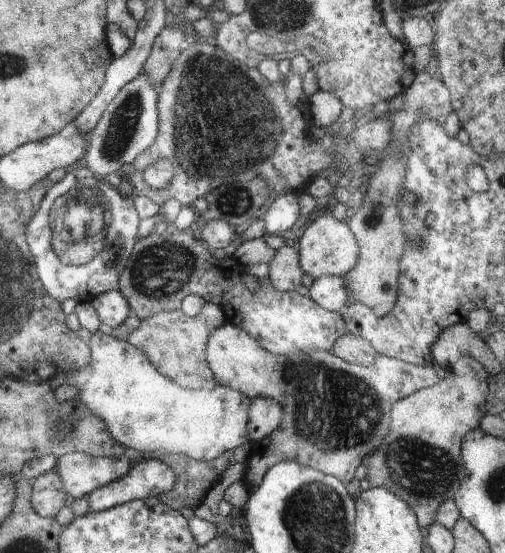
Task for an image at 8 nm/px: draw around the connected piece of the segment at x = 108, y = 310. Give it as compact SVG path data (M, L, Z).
M119 289L105 292L105 295L99 296L92 304L97 308L102 322L112 329L123 326L131 316L129 300Z

